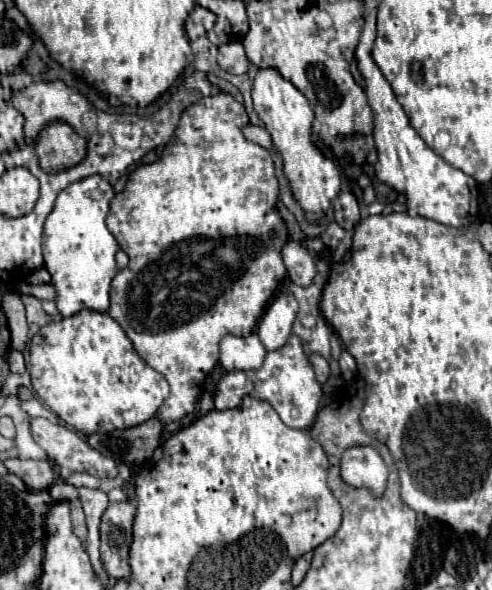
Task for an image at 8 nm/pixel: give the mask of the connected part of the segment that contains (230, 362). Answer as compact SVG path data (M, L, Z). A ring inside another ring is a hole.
M257 332L247 338L225 336L221 340L221 366L225 370L257 370L265 360L265 346L261 344Z

